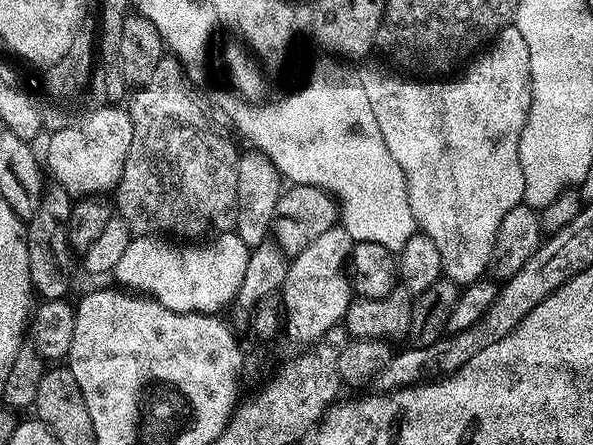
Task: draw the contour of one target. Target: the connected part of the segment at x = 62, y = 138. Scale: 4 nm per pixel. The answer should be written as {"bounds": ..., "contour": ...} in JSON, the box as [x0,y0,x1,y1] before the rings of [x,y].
{"bounds":[43,104,133,199],"contour":[[[107,104],[102,106],[101,108],[94,108],[92,110],[93,113],[89,113],[86,115],[82,121],[77,121],[74,125],[65,125],[62,129],[57,129],[53,134],[49,137],[49,146],[45,149],[45,157],[43,153],[43,165],[47,170],[48,176],[49,173],[54,177],[56,184],[60,186],[60,188],[65,189],[69,192],[74,198],[77,199],[93,199],[98,195],[105,195],[101,193],[109,193],[112,194],[118,183],[121,182],[121,176],[123,175],[123,167],[125,166],[125,160],[127,159],[127,151],[131,151],[131,131],[133,128],[131,127],[131,119],[129,118],[128,108],[118,107],[116,104]]]}

